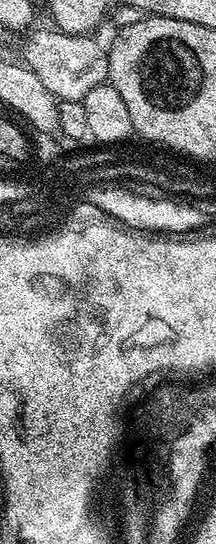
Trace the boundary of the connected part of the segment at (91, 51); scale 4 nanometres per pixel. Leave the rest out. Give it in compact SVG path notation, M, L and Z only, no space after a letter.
M40 28L24 44L23 63L27 64L57 101L83 101L94 86L108 80L108 48L100 45L95 35L75 36L69 32Z

